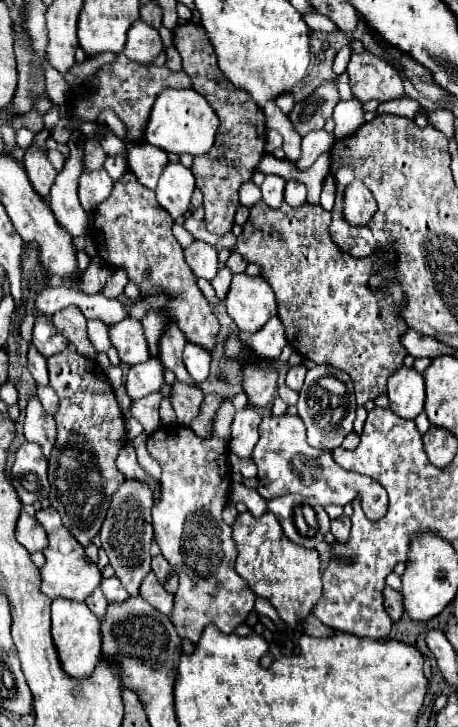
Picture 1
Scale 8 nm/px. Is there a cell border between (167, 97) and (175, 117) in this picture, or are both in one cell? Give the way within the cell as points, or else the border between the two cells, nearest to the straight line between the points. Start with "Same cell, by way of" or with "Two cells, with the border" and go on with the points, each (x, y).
Same cell, by way of (174, 107)

